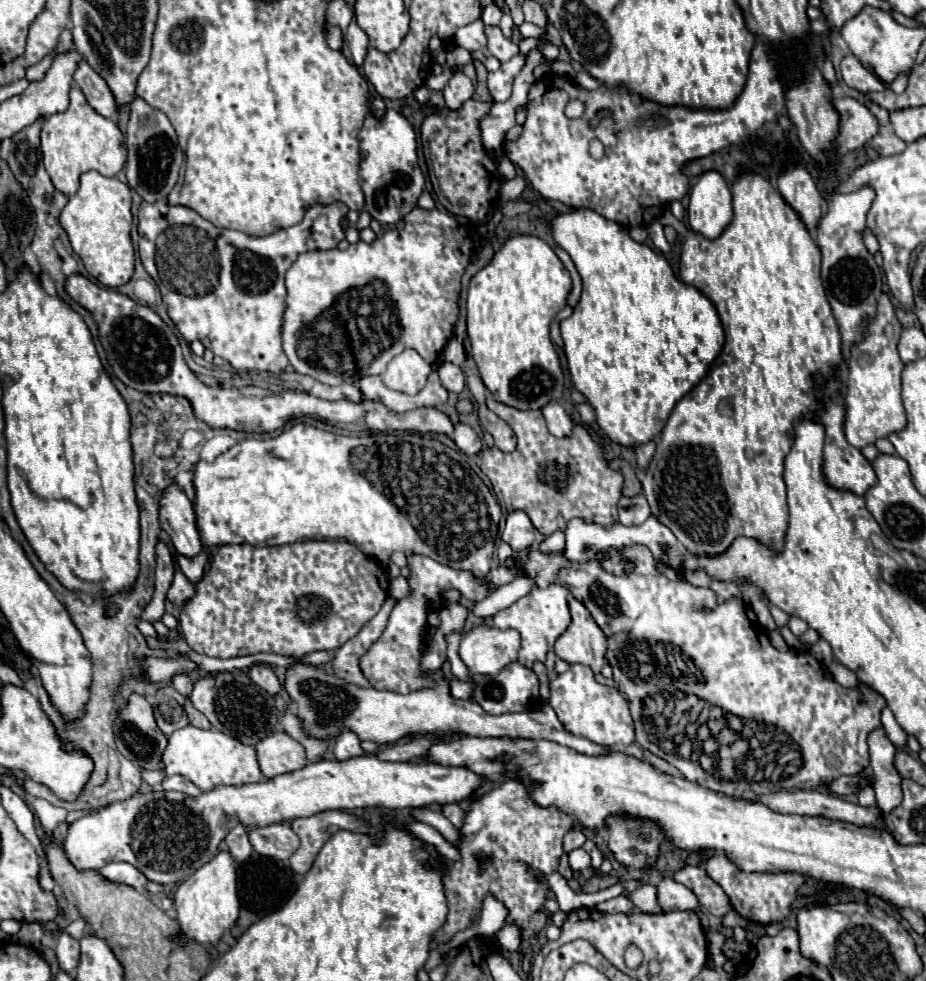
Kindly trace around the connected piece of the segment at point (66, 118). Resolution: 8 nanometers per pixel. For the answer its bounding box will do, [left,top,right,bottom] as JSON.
[42,87,124,195]

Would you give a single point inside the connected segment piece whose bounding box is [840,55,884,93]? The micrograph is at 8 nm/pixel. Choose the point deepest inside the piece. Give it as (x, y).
(856, 76)

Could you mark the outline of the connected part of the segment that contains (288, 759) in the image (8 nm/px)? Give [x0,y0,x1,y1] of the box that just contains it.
[256,731,306,777]

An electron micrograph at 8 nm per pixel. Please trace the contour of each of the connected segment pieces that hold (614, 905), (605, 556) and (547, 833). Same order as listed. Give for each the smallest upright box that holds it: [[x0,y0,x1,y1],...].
[[596,895,634,913],[600,547,634,577],[434,775,574,943]]

